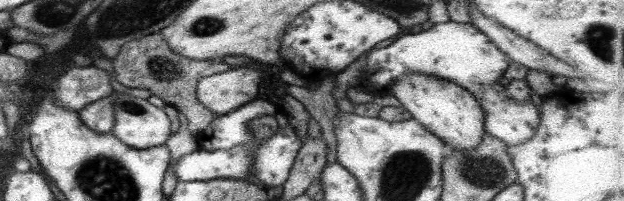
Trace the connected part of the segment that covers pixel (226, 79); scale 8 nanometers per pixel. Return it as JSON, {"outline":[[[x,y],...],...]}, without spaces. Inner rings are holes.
{"outline":[[[257,67],[228,69],[205,76],[195,89],[197,102],[214,116],[223,116],[256,99],[262,73]]]}

